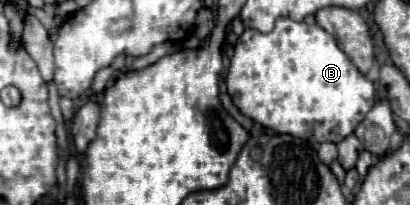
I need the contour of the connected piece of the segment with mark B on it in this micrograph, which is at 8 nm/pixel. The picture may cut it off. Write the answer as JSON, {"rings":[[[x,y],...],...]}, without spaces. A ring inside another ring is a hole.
{"rings":[[[279,18],[275,28],[267,34],[247,28],[237,44],[227,74],[227,92],[233,104],[251,120],[279,134],[291,134],[309,142],[341,142],[347,134],[355,132],[355,126],[363,122],[365,114],[375,104],[375,86],[365,74],[343,54],[335,38],[327,34],[319,24],[295,22],[291,18]]]}

